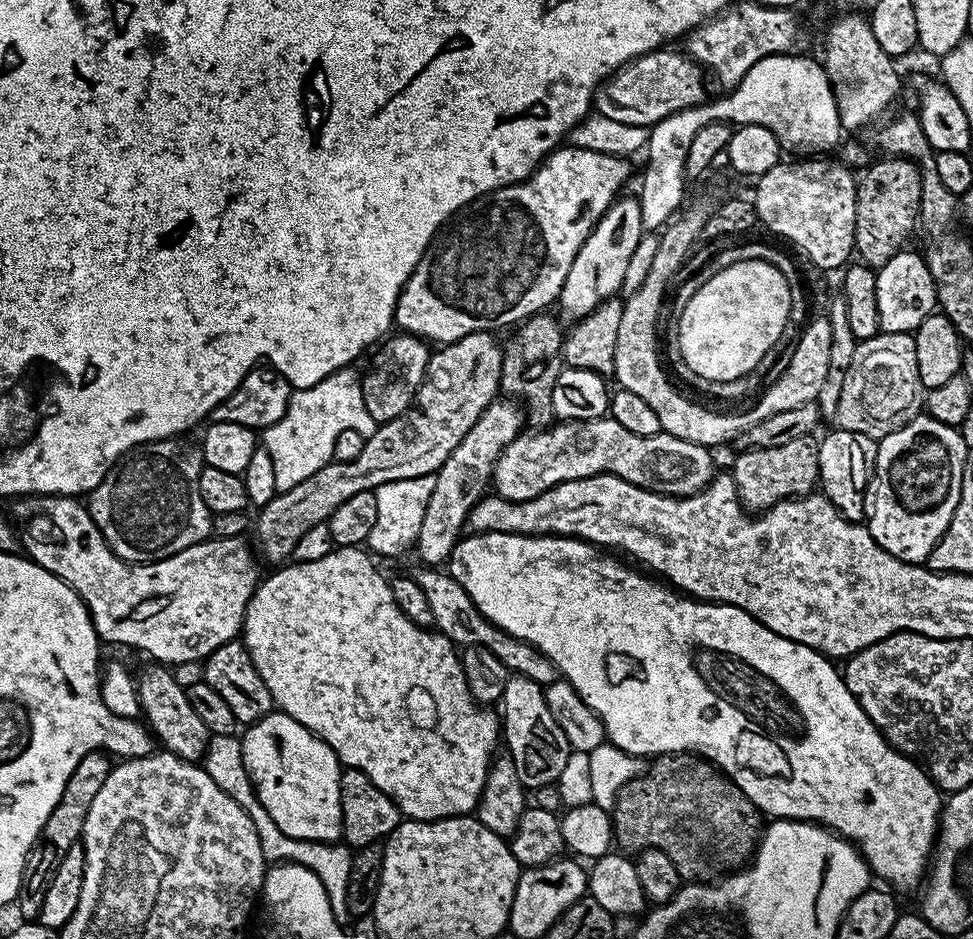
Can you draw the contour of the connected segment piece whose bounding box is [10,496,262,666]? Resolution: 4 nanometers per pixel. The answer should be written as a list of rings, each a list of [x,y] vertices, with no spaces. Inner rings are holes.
[[[22,496],[13,504],[16,505],[13,506],[12,512],[10,511],[10,516],[14,521],[19,547],[23,549],[29,560],[32,560],[46,570],[50,570],[50,574],[54,574],[62,582],[69,584],[69,586],[80,595],[80,601],[87,606],[88,612],[92,616],[92,624],[96,627],[97,637],[99,637],[105,645],[125,644],[128,648],[137,648],[138,651],[145,652],[146,655],[152,656],[148,658],[165,666],[175,666],[180,663],[186,663],[192,666],[195,665],[195,660],[197,660],[197,662],[203,661],[214,650],[218,650],[218,646],[228,644],[231,640],[235,640],[241,635],[244,627],[244,615],[248,609],[248,604],[251,602],[252,596],[256,593],[257,587],[262,579],[260,568],[256,565],[257,557],[254,555],[254,552],[254,557],[252,557],[251,550],[243,544],[245,541],[241,539],[241,537],[209,538],[200,544],[186,546],[186,550],[182,550],[170,558],[156,560],[152,564],[128,564],[122,558],[118,558],[113,554],[110,550],[110,546],[106,542],[106,538],[102,538],[98,526],[92,520],[92,515],[88,513],[87,507],[85,507],[79,499],[70,496]]]

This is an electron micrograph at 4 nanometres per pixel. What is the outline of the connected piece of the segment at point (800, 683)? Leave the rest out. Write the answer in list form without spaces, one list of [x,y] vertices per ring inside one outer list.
[[[477,532],[457,540],[446,561],[446,570],[460,583],[462,590],[470,594],[478,610],[491,624],[526,644],[534,645],[547,660],[551,660],[557,673],[572,683],[582,702],[586,702],[586,706],[590,706],[590,710],[598,714],[598,718],[604,723],[605,737],[614,747],[621,748],[632,756],[645,758],[655,758],[669,752],[699,754],[730,777],[761,813],[768,815],[769,812],[769,817],[782,820],[803,820],[819,824],[844,837],[859,848],[860,855],[868,861],[869,869],[875,875],[877,872],[882,879],[889,880],[893,889],[912,888],[919,880],[921,883],[925,879],[927,860],[933,853],[938,835],[942,793],[917,761],[893,748],[874,726],[874,722],[870,722],[867,714],[860,709],[860,703],[854,698],[854,694],[850,694],[841,669],[835,668],[832,665],[835,663],[825,653],[812,649],[811,644],[796,644],[789,636],[774,634],[772,628],[762,626],[762,622],[758,622],[738,606],[689,598],[643,571],[640,573],[627,568],[622,561],[607,554],[612,555],[601,550],[595,543],[577,540],[571,534]]]

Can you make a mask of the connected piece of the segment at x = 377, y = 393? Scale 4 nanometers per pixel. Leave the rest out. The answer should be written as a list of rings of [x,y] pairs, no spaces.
[[[401,331],[396,335],[400,336],[389,335],[371,353],[371,355],[373,354],[372,365],[369,366],[368,373],[363,373],[360,382],[362,398],[366,398],[366,410],[370,410],[370,418],[374,418],[377,425],[398,418],[405,410],[412,407],[424,381],[428,365],[429,341],[406,331]]]

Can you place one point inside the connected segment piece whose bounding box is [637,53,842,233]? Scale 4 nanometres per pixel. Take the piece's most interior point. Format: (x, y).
(791, 95)

